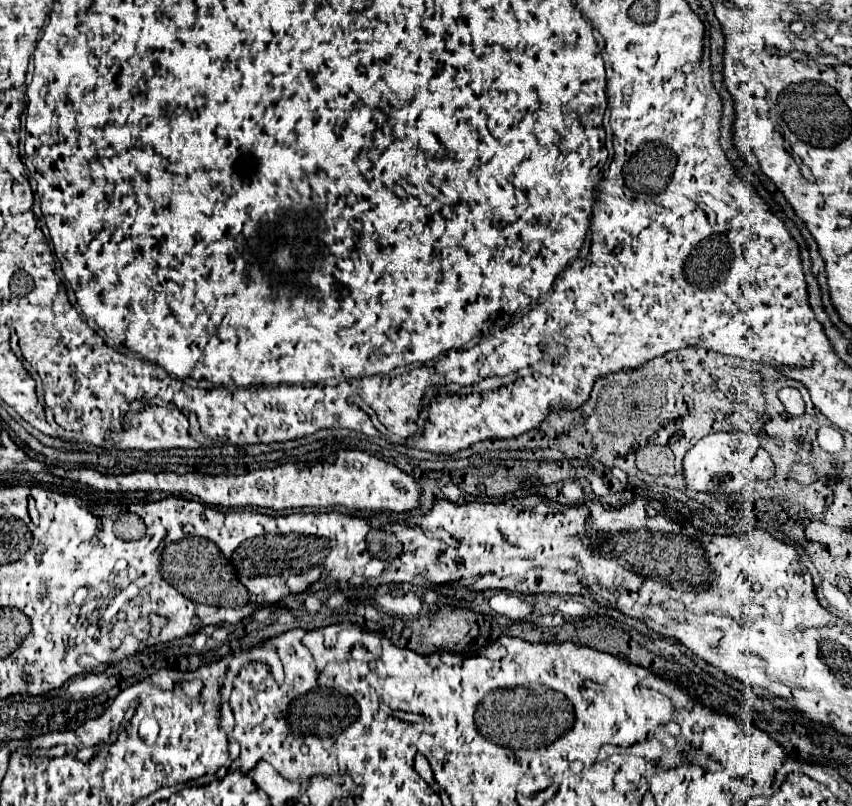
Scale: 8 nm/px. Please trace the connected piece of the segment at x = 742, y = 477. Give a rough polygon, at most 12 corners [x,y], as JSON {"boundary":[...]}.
{"boundary":[[717,432],[685,456],[697,492],[741,492],[755,434]]}

